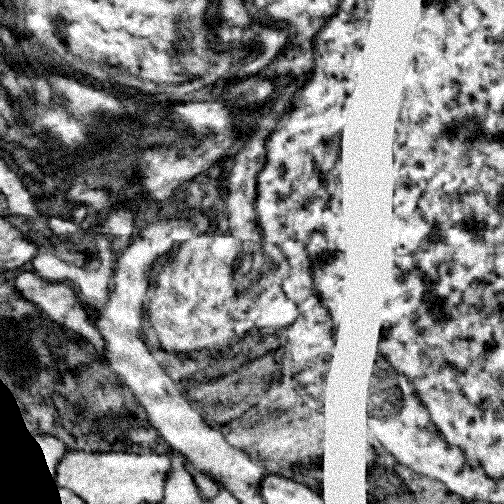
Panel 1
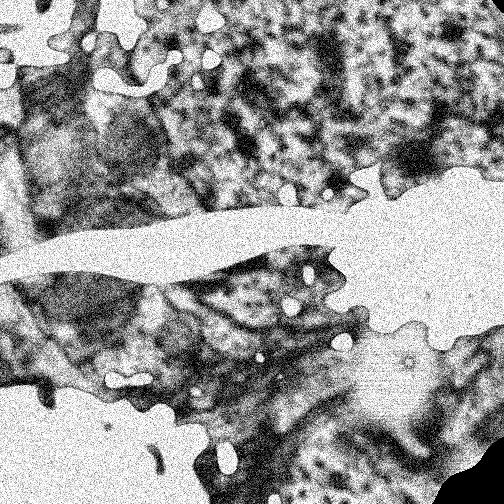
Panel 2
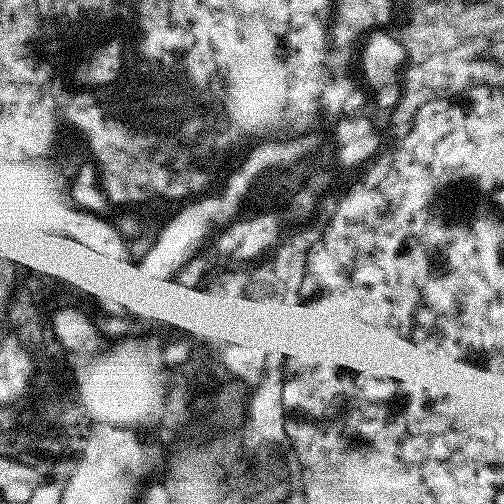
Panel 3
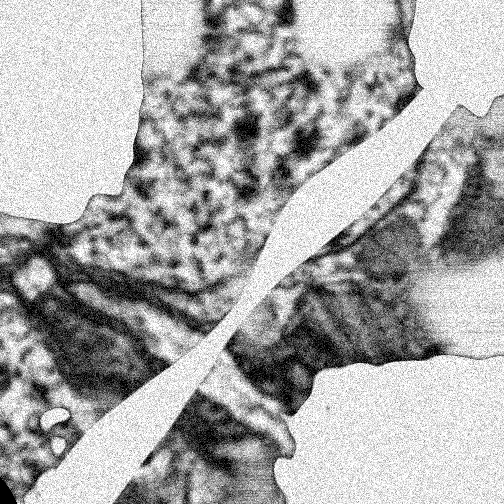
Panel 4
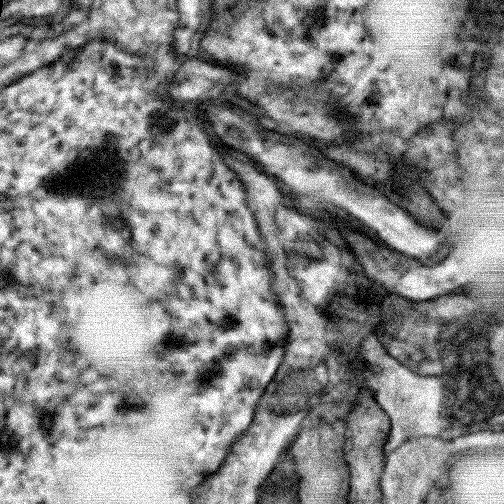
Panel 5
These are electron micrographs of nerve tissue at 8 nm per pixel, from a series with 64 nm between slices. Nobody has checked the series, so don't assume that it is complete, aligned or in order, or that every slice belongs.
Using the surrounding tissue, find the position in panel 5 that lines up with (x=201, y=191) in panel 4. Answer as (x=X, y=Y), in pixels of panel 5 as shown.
(x=201, y=276)

